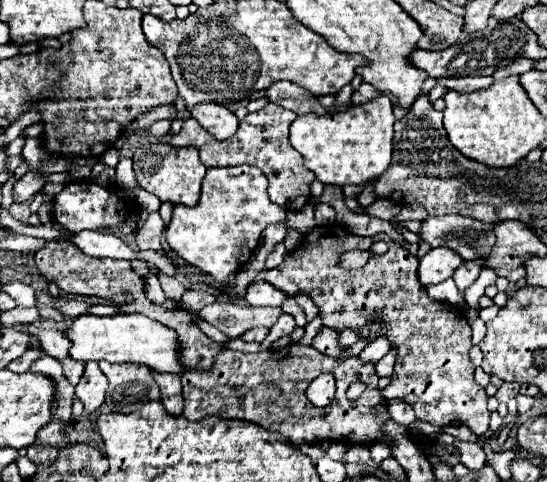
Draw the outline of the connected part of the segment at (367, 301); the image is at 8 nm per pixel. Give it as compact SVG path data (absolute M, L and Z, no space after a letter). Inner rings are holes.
M338 224L316 226L308 234L304 234L304 238L296 250L292 250L284 256L280 266L266 272L266 280L272 286L284 290L288 296L294 296L298 290L310 294L314 304L320 310L324 326L330 326L334 330L360 328L362 334L372 340L380 334L386 334L390 338L390 344L394 344L398 350L394 378L392 378L390 386L384 388L386 398L400 398L400 400L408 402L420 420L432 420L434 424L438 422L438 426L462 422L462 424L470 426L470 430L478 436L482 436L488 430L488 420L490 420L490 412L486 410L488 394L484 388L480 388L474 382L474 364L468 356L468 350L472 346L472 342L470 342L472 332L470 332L468 320L456 308L428 298L428 294L424 292L424 288L418 280L418 258L412 256L404 246L394 244L384 232L370 236L370 238L362 238L362 236L350 234L348 230L344 230ZM378 240L384 240L388 244L386 254L370 254L368 264L360 270L344 270L340 266L340 256L344 252L356 250L356 248L368 250L368 246L372 246ZM378 314L382 316L380 322L386 322L384 330L380 330L380 326L374 322L374 318Z

